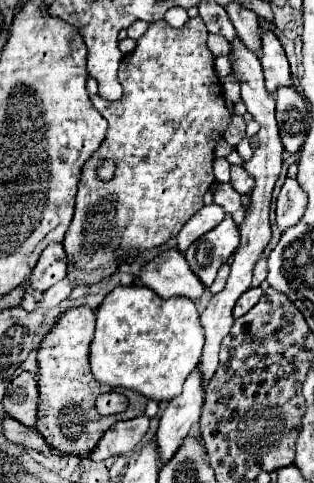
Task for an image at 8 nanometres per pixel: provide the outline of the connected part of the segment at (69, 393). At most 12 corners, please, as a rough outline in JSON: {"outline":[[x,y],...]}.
{"outline":[[67,309],[39,343],[35,429],[59,455],[89,455],[147,399],[101,417],[113,391],[89,371],[95,309]]}

